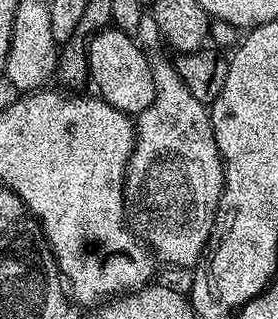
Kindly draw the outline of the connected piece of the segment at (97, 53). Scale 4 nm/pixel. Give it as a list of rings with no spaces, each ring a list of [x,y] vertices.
[[[105,26],[100,33],[93,35],[88,42],[88,75],[91,87],[100,99],[110,106],[127,112],[135,118],[150,102],[154,102],[154,74],[151,59],[145,49],[129,33],[111,26]]]

